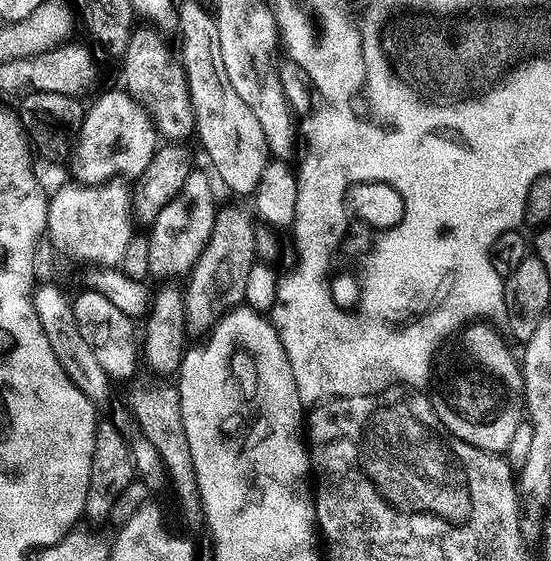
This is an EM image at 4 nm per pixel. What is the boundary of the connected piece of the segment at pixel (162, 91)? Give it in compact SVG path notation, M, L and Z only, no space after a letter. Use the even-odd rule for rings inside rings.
M133 28L122 49L124 50L124 77L128 80L126 92L148 114L153 130L165 142L176 143L184 139L180 137L188 137L191 133L193 136L198 114L192 110L192 98L188 93L184 70L177 62L176 65L172 62L172 57L168 54L163 39L160 38L163 36L155 28L144 28L148 29Z

